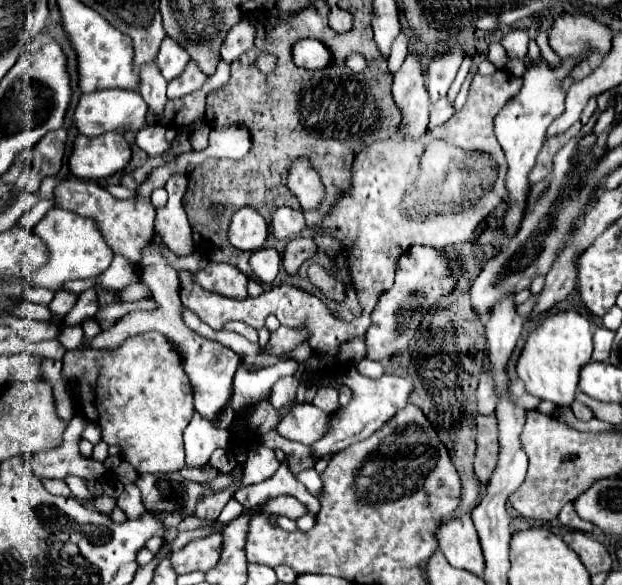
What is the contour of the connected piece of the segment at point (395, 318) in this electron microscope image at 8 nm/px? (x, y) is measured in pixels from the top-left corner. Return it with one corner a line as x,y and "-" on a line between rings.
415,246
411,252
399,258
395,272
395,284
383,292
377,306
371,312
371,326
365,332
365,358
383,362
387,358
409,352
409,344
415,338
423,316
439,304
441,296
457,290
459,280
465,276
465,264
459,260
449,260
447,252
431,246

